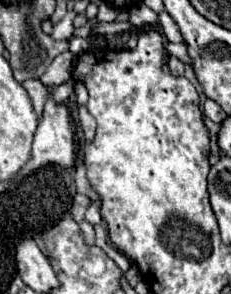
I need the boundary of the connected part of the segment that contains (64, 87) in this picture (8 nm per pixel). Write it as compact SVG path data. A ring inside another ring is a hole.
M72 80L71 82L66 82L61 85L59 85L54 91L53 91L53 99L57 103L64 103L67 101L71 93L73 92L74 85L76 81Z

